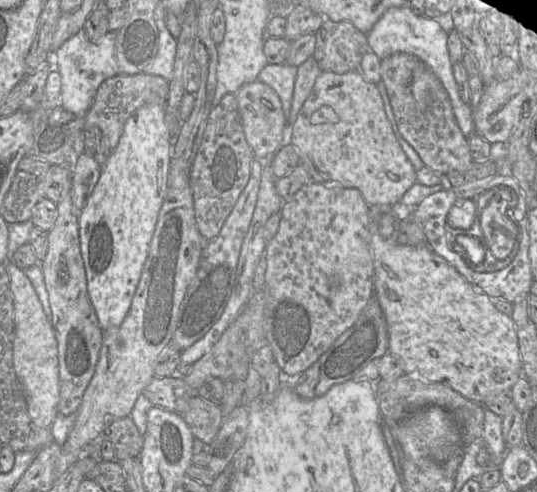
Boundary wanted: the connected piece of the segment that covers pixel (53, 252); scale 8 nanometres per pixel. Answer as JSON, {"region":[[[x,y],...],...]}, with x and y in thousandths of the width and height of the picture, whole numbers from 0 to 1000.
{"region":[[[127,392],[106,415],[106,445],[101,461],[89,472],[88,516],[82,528],[73,533],[91,600],[91,618],[97,632],[95,661],[108,697],[108,839],[117,843],[142,839],[149,827],[156,799],[177,758],[194,679],[194,671],[184,659],[177,628],[164,600],[160,551],[149,508],[147,433],[134,413],[132,394]]]}

